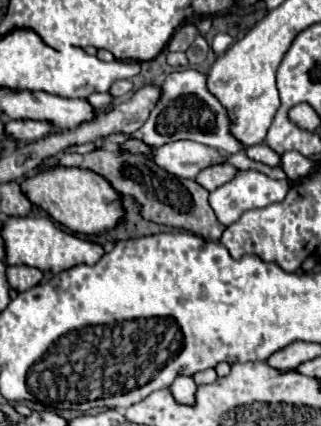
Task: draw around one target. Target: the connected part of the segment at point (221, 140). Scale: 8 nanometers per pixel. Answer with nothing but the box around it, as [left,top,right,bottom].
[100,69,248,155]

